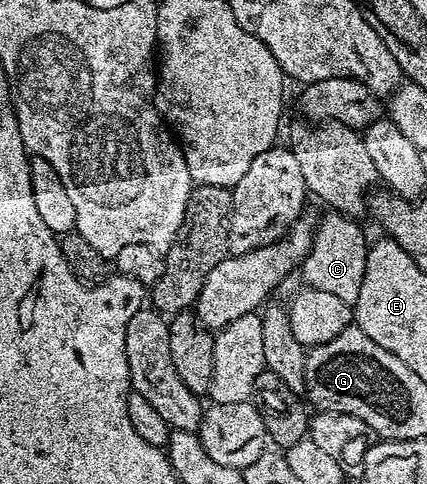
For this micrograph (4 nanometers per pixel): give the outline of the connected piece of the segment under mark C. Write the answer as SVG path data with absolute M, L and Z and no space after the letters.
M334 210L326 214L327 216L316 225L310 254L300 265L299 275L301 274L302 283L306 287L336 294L341 301L352 305L364 282L369 240L366 240L352 217L343 216Z

